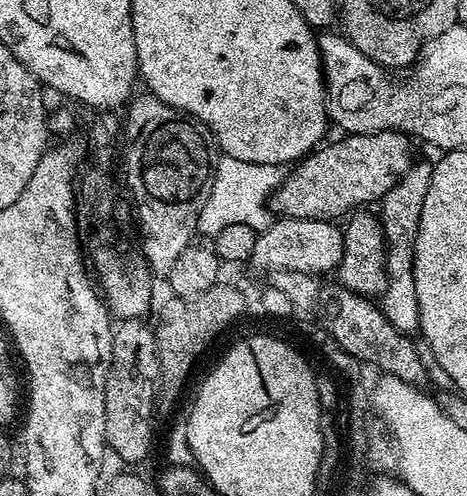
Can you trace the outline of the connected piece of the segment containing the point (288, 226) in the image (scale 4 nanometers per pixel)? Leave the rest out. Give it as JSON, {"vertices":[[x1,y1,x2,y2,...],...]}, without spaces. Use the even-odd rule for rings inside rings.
{"vertices":[[280,217,257,236,250,261,260,269,268,269,267,271,285,269,321,275,320,273,328,273,331,269,333,272,339,266,343,254,344,230,339,224]]}

